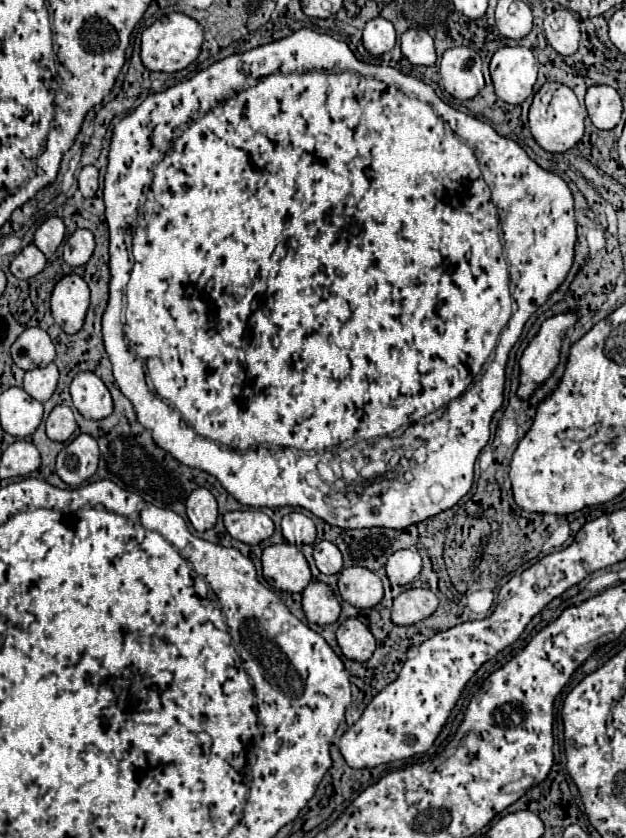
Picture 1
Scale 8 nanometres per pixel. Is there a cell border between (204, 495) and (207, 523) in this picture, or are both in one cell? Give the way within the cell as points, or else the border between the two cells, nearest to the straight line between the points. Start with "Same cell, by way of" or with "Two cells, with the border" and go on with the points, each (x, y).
Same cell, by way of (206, 509)

